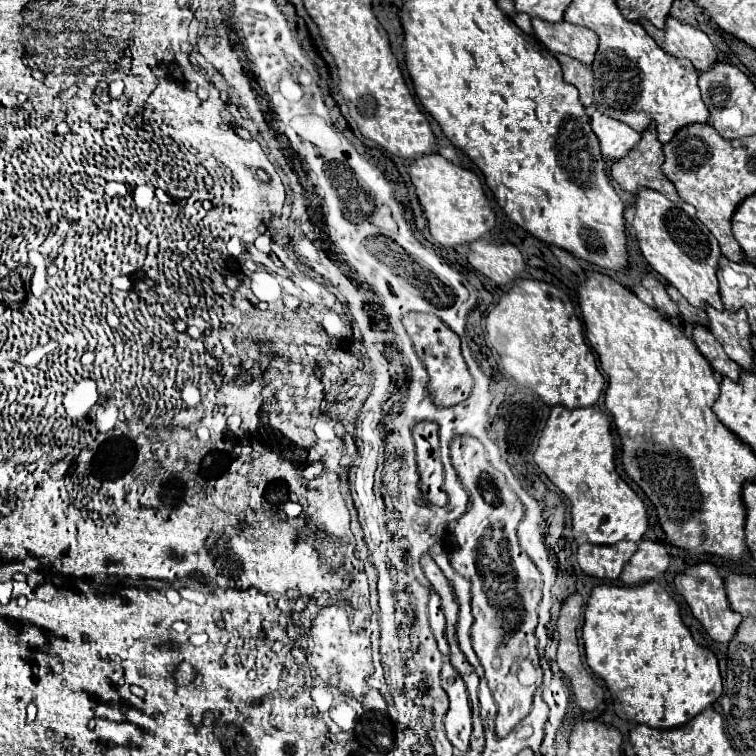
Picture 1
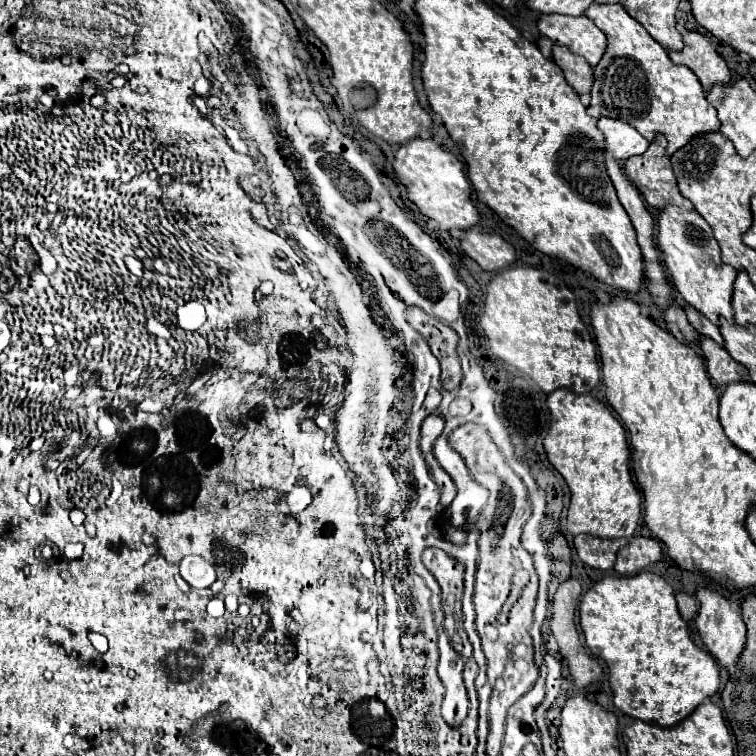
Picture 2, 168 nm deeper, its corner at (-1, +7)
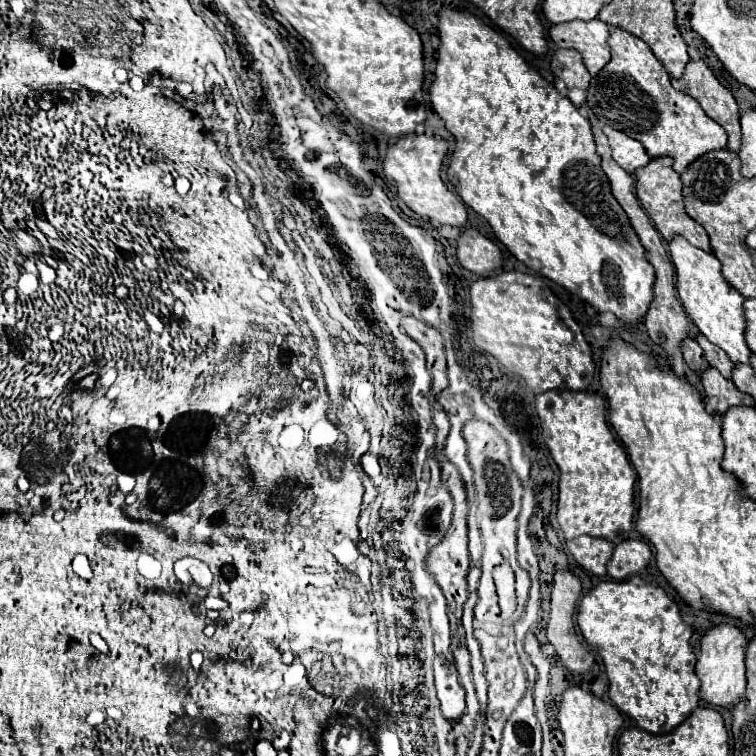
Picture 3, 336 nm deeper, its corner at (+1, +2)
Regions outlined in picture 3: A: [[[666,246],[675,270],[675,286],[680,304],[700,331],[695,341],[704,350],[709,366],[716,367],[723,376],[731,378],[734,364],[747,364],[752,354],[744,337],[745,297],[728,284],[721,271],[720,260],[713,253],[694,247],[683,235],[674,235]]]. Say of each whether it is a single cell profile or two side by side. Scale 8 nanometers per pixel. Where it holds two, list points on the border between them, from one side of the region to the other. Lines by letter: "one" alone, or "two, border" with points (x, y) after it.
A: two, border (700, 333), (719, 346), (733, 364)

